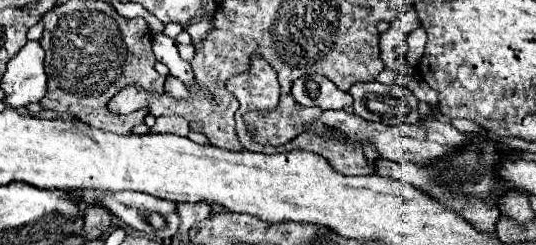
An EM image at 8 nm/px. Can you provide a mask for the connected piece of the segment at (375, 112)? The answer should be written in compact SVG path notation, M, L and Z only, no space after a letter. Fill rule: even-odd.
M369 81L355 83L349 95L353 97L353 113L365 121L385 125L411 125L419 121L419 101L407 87Z

